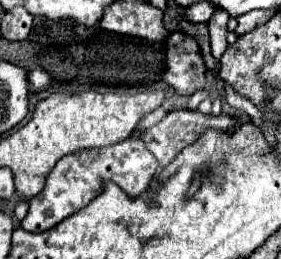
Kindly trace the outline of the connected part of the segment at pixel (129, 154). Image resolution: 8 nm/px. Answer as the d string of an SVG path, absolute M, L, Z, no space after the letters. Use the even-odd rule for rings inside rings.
M134 134L130 140L118 142L114 146L106 146L98 150L90 148L76 154L68 154L50 172L44 192L28 200L30 210L26 218L20 222L20 226L26 232L50 230L70 214L82 210L94 196L98 196L98 192L102 190L102 182L106 180L118 182L118 186L124 188L124 192L130 196L142 194L148 188L148 182L156 174L156 170L158 170L158 160L154 160L154 154L148 152L142 146L142 140L138 140Z

